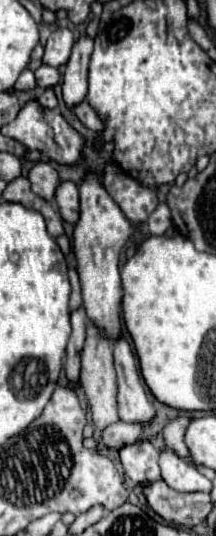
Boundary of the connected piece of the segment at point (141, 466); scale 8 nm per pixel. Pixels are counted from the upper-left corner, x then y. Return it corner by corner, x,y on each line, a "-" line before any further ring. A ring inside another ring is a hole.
135,442
131,446
121,448
119,454
121,454
125,476
133,480
133,484
161,480
159,464
157,464
159,450
151,442

